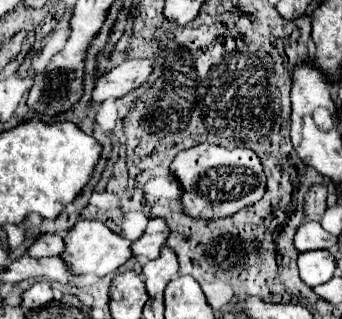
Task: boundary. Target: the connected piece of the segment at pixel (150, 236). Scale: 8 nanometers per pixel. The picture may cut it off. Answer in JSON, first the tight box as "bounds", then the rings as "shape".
{"bounds":[132,218,170,260],"shape":[[[150,218],[144,236],[132,244],[132,252],[136,256],[146,256],[148,260],[156,260],[160,256],[162,246],[166,244],[166,238],[170,236],[168,232],[170,228],[162,218]]]}

